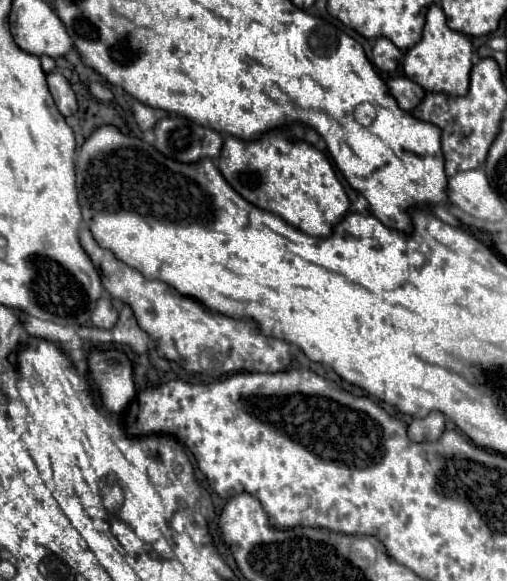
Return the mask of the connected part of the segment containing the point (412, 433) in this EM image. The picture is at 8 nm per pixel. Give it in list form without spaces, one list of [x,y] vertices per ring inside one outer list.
[[[431,412],[427,418],[415,418],[407,432],[413,442],[435,442],[445,430],[445,418],[441,412]]]

